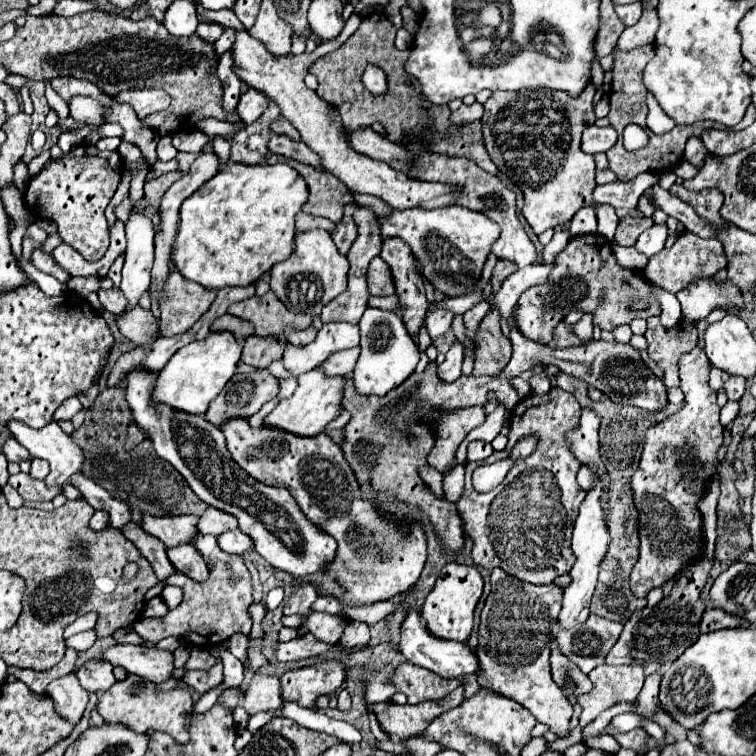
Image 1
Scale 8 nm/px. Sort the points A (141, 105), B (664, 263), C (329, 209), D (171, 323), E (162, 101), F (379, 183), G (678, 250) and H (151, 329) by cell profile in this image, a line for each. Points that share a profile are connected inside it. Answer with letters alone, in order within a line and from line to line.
A E
B G
C
D
F
H

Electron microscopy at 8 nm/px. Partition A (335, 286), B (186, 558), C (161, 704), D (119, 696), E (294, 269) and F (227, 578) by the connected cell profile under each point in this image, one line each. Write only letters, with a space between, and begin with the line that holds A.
A E
B
C D
F

